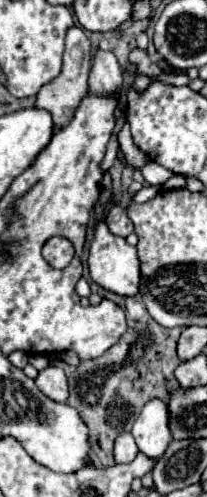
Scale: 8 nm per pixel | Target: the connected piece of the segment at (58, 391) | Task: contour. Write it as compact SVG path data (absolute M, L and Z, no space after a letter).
M48 365L44 371L38 373L38 377L34 379L38 389L52 401L58 403L66 403L68 399L68 383L66 383L66 375L60 367L56 365Z

